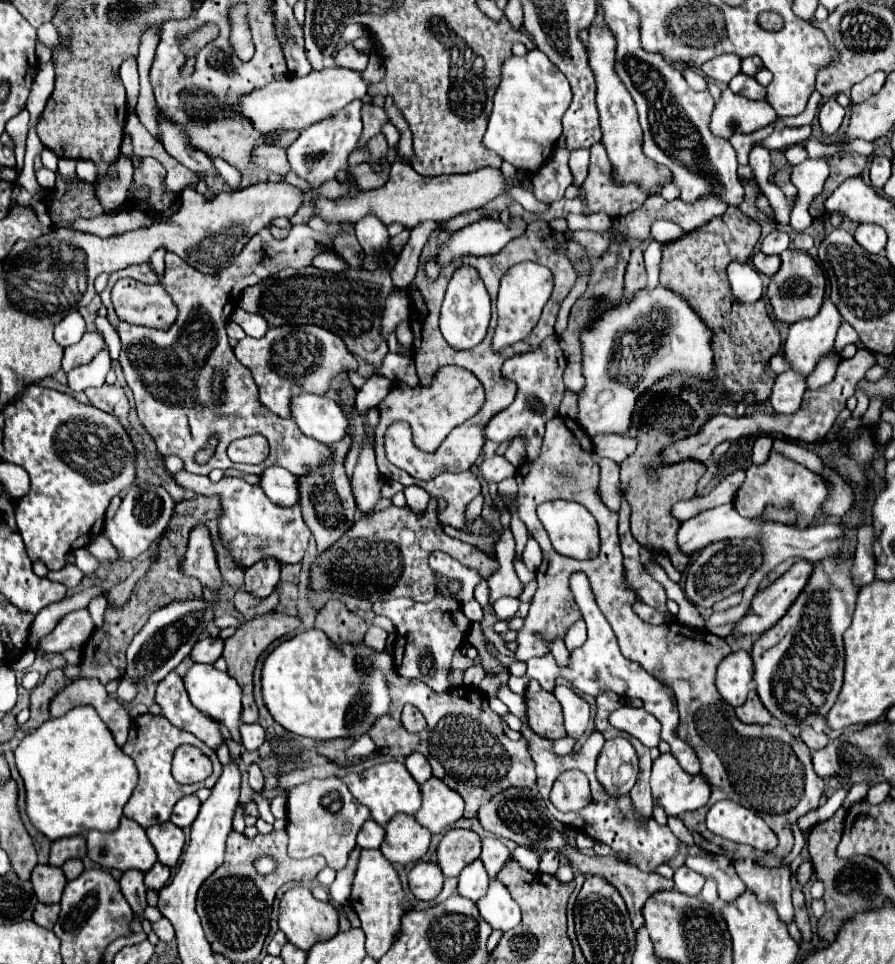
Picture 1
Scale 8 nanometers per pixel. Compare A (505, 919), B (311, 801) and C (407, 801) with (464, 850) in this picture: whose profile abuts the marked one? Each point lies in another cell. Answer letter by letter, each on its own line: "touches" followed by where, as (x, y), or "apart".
A: apart
B: apart
C: apart

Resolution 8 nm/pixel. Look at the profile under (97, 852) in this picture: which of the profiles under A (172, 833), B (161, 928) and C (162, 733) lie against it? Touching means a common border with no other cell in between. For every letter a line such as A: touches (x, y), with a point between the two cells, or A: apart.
A: touches (151, 844)
B: apart
C: touches (134, 821)

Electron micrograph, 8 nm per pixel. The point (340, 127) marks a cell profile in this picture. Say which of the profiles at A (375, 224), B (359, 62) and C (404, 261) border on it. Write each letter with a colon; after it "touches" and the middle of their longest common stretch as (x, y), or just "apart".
A: apart
B: apart
C: apart

